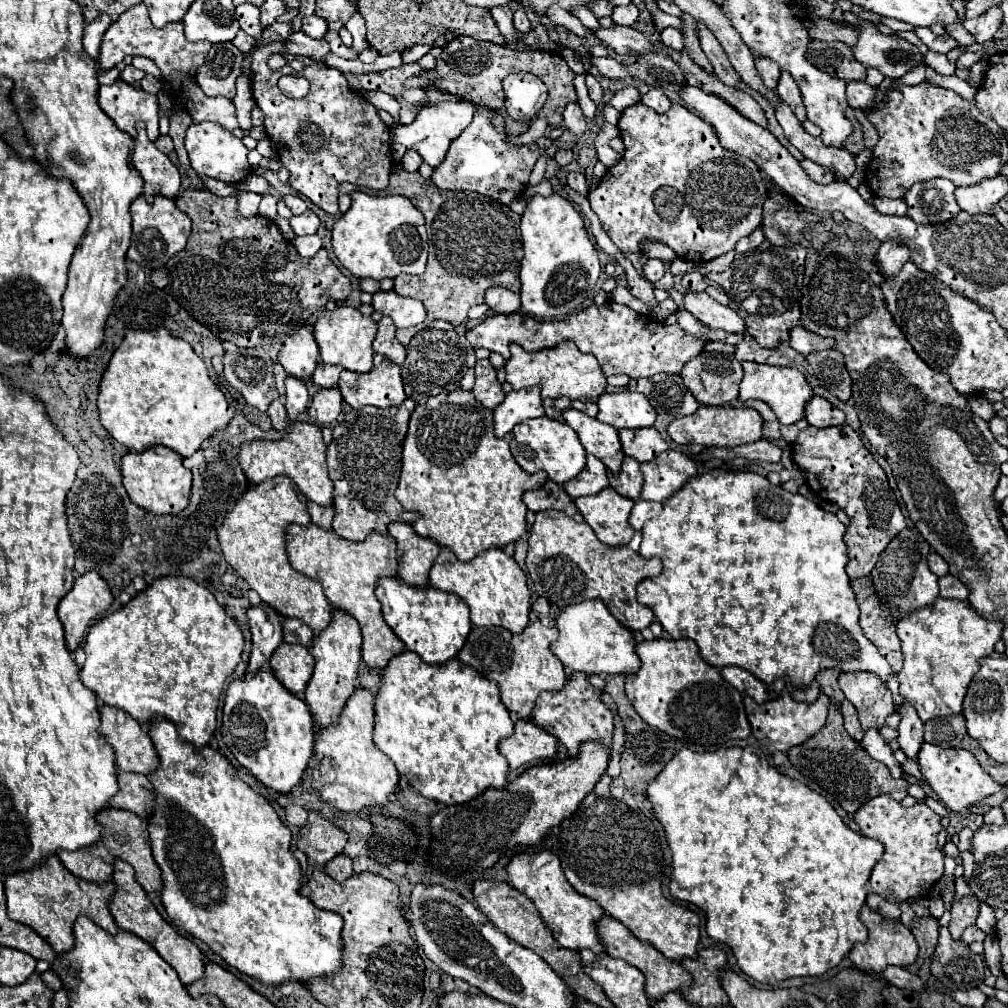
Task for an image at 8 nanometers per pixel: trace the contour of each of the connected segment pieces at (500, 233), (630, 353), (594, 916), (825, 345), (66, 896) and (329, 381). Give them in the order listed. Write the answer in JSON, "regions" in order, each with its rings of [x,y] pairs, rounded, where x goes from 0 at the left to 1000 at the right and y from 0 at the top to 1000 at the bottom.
{"regions":[[[[415,171],[387,173],[385,192],[401,192],[421,212],[425,226],[425,266],[419,274],[395,272],[391,276],[391,288],[395,292],[413,296],[421,302],[424,313],[420,321],[394,326],[395,338],[405,345],[409,333],[425,323],[429,317],[438,315],[448,323],[462,317],[462,310],[480,300],[482,286],[498,284],[508,290],[516,290],[516,260],[520,246],[516,238],[516,212],[504,204],[472,190],[440,190],[431,187],[427,179],[417,177]]],[[[603,298],[597,304],[583,304],[579,310],[567,312],[556,319],[530,317],[528,313],[518,313],[514,310],[490,312],[484,313],[474,323],[466,325],[462,329],[462,335],[470,345],[482,345],[486,349],[494,349],[502,357],[506,355],[506,347],[504,347],[506,339],[514,339],[518,345],[528,349],[528,347],[548,345],[558,337],[567,337],[577,349],[585,349],[593,355],[601,373],[623,371],[625,375],[635,375],[635,373],[645,375],[653,369],[673,371],[685,355],[696,349],[696,343],[700,339],[688,333],[681,333],[677,325],[673,325],[673,321],[663,323],[645,317],[643,313],[637,313],[627,306],[613,302],[609,298]]],[[[522,845],[522,847],[512,847],[506,857],[504,857],[504,875],[520,885],[536,903],[538,913],[542,915],[542,919],[550,925],[550,931],[567,942],[587,942],[589,946],[597,946],[599,944],[599,937],[593,929],[593,915],[597,913],[597,901],[595,897],[591,897],[589,893],[573,887],[567,877],[562,873],[558,861],[556,861],[556,853],[546,845]]],[[[792,323],[792,325],[786,325],[786,329],[784,329],[784,343],[794,351],[804,351],[804,349],[827,345],[827,337],[812,333],[812,331]]],[[[50,849],[50,853],[46,853],[42,861],[34,861],[34,865],[18,865],[18,869],[6,869],[4,881],[6,881],[8,909],[36,923],[58,946],[73,940],[73,915],[81,907],[87,909],[93,917],[97,917],[105,925],[109,925],[111,929],[117,925],[113,909],[107,903],[109,893],[115,885],[115,877],[85,875],[67,865],[67,861],[62,857],[58,849]]],[[[315,361],[315,365],[312,367],[312,381],[315,381],[317,385],[333,385],[335,377],[337,377],[337,369],[341,365],[339,363],[329,363],[329,361]]]]}

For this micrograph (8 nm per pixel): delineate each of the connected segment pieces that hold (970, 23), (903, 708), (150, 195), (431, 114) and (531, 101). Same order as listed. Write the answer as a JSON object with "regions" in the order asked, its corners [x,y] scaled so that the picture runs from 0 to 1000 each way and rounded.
{"regions":[[[[984,6],[982,10],[978,10],[976,14],[972,14],[970,18],[964,20],[956,20],[954,26],[966,34],[968,42],[980,42],[986,40],[990,28],[994,26],[994,10],[990,6]]],[[[899,694],[889,702],[889,706],[893,708],[891,738],[901,752],[909,754],[909,748],[911,748],[911,742],[913,742],[915,730],[917,730],[917,716],[911,712],[909,702],[905,702],[905,698]]],[[[137,123],[135,147],[131,153],[133,167],[143,177],[143,196],[151,200],[155,194],[175,196],[179,190],[179,171],[171,159],[161,153],[145,135],[145,125]]],[[[458,99],[435,101],[435,103],[419,107],[413,113],[413,119],[409,123],[391,127],[389,135],[391,135],[391,141],[401,143],[405,149],[413,149],[421,157],[423,163],[427,163],[427,165],[433,167],[440,159],[446,141],[466,123],[468,115],[470,115],[470,103],[466,103],[466,101],[458,101]]],[[[524,71],[506,73],[500,79],[500,91],[502,93],[514,93],[514,109],[518,109],[518,117],[526,119],[532,115],[532,111],[542,101],[542,85],[540,81]]]]}

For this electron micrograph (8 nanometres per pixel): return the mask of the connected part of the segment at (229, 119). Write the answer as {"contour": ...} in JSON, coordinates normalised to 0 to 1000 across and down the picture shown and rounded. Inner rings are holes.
{"contour":[[[137,4],[137,6],[131,6],[129,10],[125,10],[107,28],[107,32],[101,40],[101,52],[97,58],[97,65],[101,69],[109,69],[109,67],[113,67],[113,63],[118,63],[125,58],[145,56],[155,62],[155,65],[161,71],[161,79],[171,85],[173,97],[179,101],[181,107],[185,107],[188,111],[192,123],[202,121],[202,119],[210,119],[230,131],[236,127],[234,107],[232,107],[230,99],[224,99],[220,95],[208,97],[194,83],[194,69],[204,60],[204,52],[208,50],[208,46],[210,44],[204,44],[204,42],[187,42],[183,38],[183,24],[181,22],[171,22],[171,24],[165,24],[163,28],[155,28],[147,18],[147,8],[143,4]]]}

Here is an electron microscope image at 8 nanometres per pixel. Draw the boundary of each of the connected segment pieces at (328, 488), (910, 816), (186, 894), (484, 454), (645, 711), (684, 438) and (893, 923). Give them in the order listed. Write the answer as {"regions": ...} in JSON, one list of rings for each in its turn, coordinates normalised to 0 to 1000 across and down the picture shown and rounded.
{"regions":[[[[292,419],[288,429],[274,438],[264,437],[252,437],[248,440],[238,442],[238,462],[248,478],[258,480],[264,474],[272,472],[286,472],[294,478],[296,486],[310,498],[327,504],[331,498],[331,482],[325,474],[323,466],[323,440],[319,435],[319,427],[313,421],[308,419]]],[[[875,788],[849,804],[847,808],[853,825],[877,837],[877,849],[867,859],[863,869],[863,883],[877,889],[881,895],[899,895],[909,889],[919,889],[931,871],[937,869],[937,847],[931,841],[933,810],[925,806],[917,796],[909,796],[905,802],[895,800],[887,792]]],[[[157,712],[149,718],[147,728],[159,750],[159,762],[147,770],[155,782],[155,804],[147,813],[147,825],[153,851],[163,869],[161,897],[169,913],[204,935],[224,956],[264,978],[282,974],[302,976],[310,970],[333,968],[339,962],[341,911],[313,901],[298,887],[300,865],[288,843],[290,825],[268,796],[254,788],[220,748],[208,740],[192,744],[177,730],[169,714]]],[[[452,387],[438,393],[429,393],[421,403],[413,403],[401,435],[399,470],[393,484],[393,494],[403,506],[417,508],[417,516],[411,518],[415,532],[446,544],[456,556],[466,556],[478,546],[500,544],[514,538],[524,528],[522,500],[518,498],[518,490],[526,484],[538,484],[542,478],[542,468],[520,468],[506,450],[506,437],[506,431],[500,435],[490,433],[488,407],[474,401],[468,389]]],[[[653,633],[645,637],[639,635],[631,641],[631,647],[637,655],[637,661],[631,669],[621,671],[621,690],[639,716],[655,722],[657,726],[663,726],[665,730],[671,730],[687,738],[696,738],[696,740],[716,740],[722,734],[744,730],[746,722],[740,712],[736,688],[730,683],[726,683],[708,661],[704,661],[702,657],[694,653],[694,647],[688,635],[685,633],[679,633],[679,635]]],[[[694,403],[690,411],[671,415],[663,421],[663,431],[671,440],[696,440],[696,442],[736,442],[756,435],[756,413],[748,405],[710,405]]],[[[861,899],[855,901],[853,913],[861,921],[861,933],[857,937],[847,937],[847,940],[841,946],[841,950],[847,954],[849,960],[853,960],[857,964],[875,964],[881,958],[903,958],[909,954],[911,937],[907,933],[907,927],[893,913],[877,911],[871,905],[863,903]]]]}

